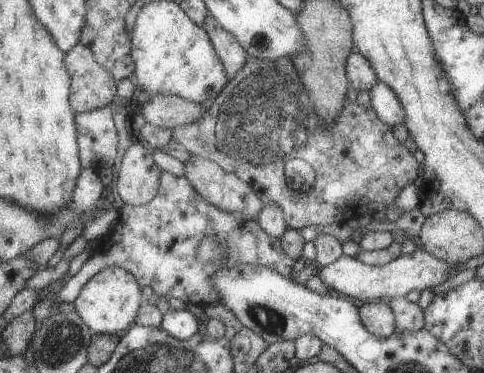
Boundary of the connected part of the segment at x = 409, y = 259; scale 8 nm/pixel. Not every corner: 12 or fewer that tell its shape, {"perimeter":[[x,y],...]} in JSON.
{"perimeter":[[426,250],[369,266],[341,255],[317,276],[363,302],[435,288],[454,268]]}

